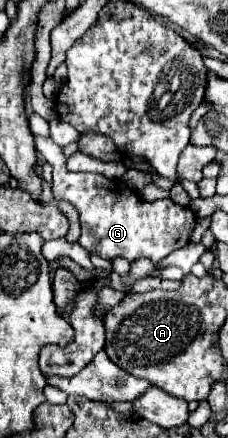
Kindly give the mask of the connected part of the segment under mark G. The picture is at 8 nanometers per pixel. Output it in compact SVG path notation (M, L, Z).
M34 136L36 150L44 156L44 160L52 166L52 194L56 200L70 200L74 208L80 214L82 224L82 236L80 244L88 252L100 254L104 260L110 260L114 256L122 256L128 262L134 262L136 258L150 258L154 262L162 260L170 252L182 248L190 240L190 232L194 230L196 216L190 208L178 206L172 200L154 200L146 202L140 198L138 192L128 188L122 180L110 180L102 174L94 172L70 172L66 170L66 158L62 154L62 148L52 140L44 136Z

